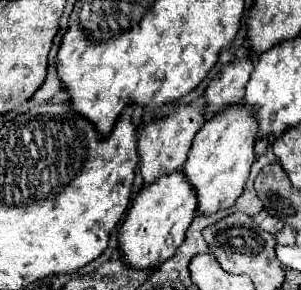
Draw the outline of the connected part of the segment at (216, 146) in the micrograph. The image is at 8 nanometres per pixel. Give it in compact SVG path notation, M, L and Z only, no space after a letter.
M244 103L220 109L196 133L182 171L198 193L198 213L214 213L234 205L234 199L242 193L248 181L248 173L254 161L256 133L256 107L246 107Z

